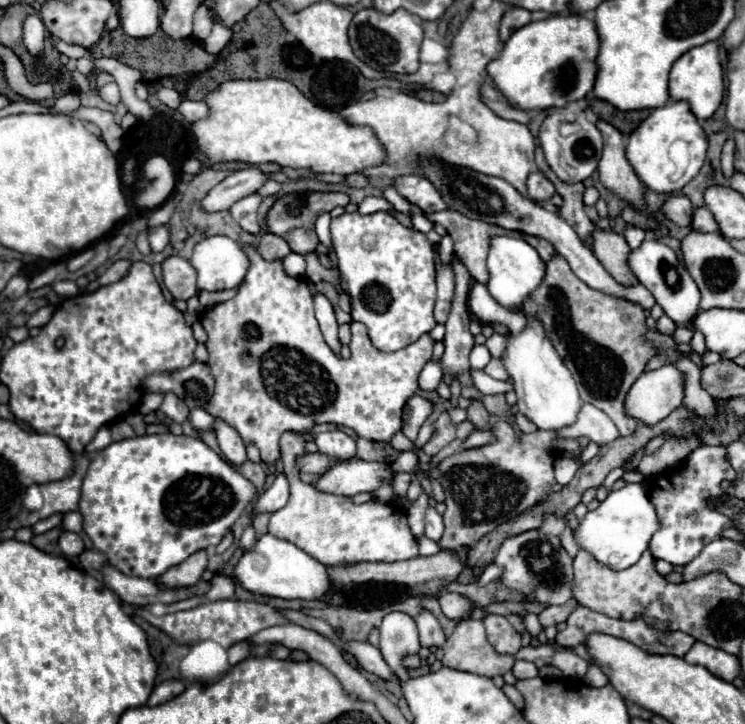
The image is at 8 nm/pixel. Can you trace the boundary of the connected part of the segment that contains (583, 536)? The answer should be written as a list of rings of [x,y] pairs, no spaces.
[[[626,484],[624,488],[610,492],[596,510],[588,512],[586,518],[578,524],[574,536],[576,542],[596,560],[606,564],[608,568],[624,570],[640,560],[644,550],[648,550],[654,532],[658,530],[660,530],[660,520],[656,516],[656,508],[650,502],[650,498],[644,494],[642,486]]]

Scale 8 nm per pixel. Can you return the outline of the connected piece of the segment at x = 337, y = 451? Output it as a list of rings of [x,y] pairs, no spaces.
[[[342,430],[318,434],[316,436],[316,446],[322,454],[328,454],[328,456],[352,458],[356,454],[356,440]]]

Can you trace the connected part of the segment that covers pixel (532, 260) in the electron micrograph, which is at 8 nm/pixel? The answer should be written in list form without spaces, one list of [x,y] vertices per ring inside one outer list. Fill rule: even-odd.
[[[498,236],[492,238],[490,242],[490,256],[488,256],[488,270],[490,270],[490,280],[488,280],[488,290],[492,298],[502,304],[502,306],[522,306],[524,298],[540,284],[544,278],[544,262],[540,260],[538,252],[526,244],[524,240],[510,238],[510,236]]]

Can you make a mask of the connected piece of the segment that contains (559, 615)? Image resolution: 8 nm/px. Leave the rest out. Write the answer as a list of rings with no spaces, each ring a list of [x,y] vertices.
[[[570,600],[568,604],[564,604],[564,606],[556,606],[556,608],[544,608],[542,612],[540,612],[540,624],[544,626],[544,628],[548,628],[548,626],[558,626],[560,622],[566,622],[566,618],[570,616],[570,612],[572,612],[572,608],[576,606],[576,602],[574,600]]]

